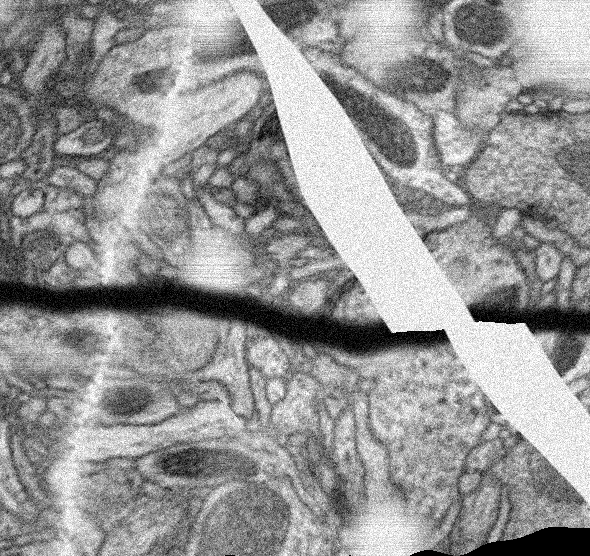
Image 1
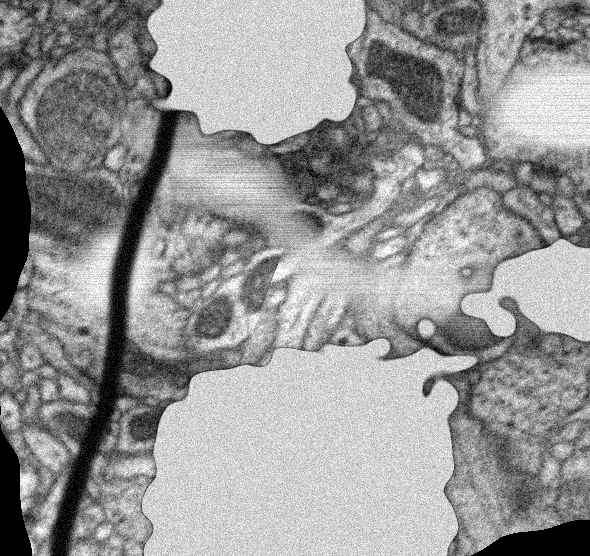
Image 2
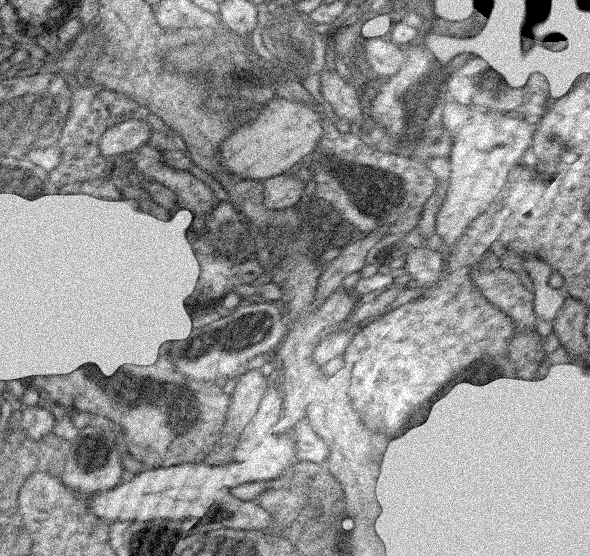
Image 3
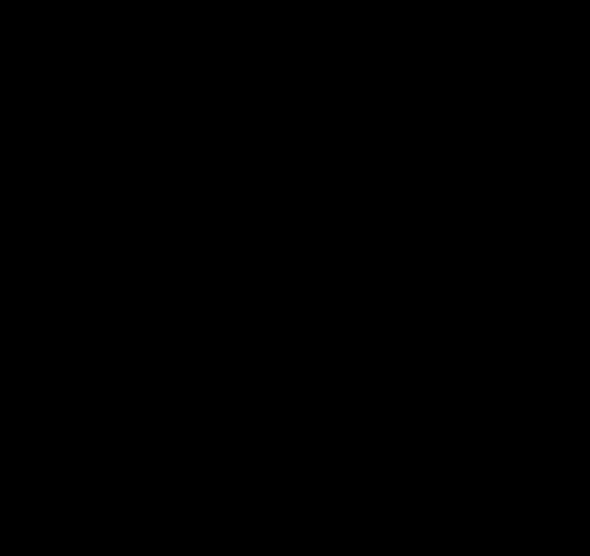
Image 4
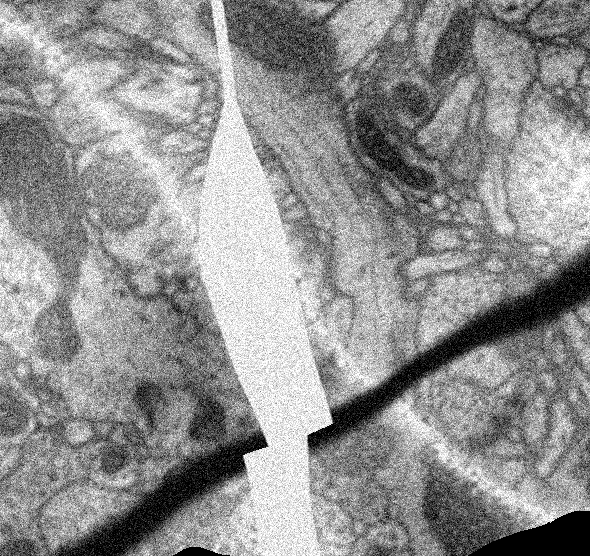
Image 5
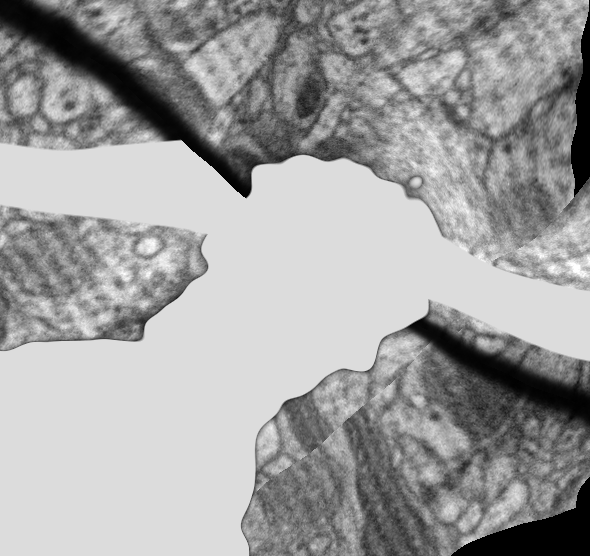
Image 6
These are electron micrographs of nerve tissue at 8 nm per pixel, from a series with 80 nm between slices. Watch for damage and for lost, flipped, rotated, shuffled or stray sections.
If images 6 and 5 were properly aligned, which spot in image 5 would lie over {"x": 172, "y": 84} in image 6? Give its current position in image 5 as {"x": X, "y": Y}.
{"x": 315, "y": 32}

